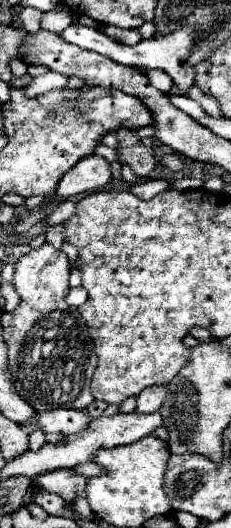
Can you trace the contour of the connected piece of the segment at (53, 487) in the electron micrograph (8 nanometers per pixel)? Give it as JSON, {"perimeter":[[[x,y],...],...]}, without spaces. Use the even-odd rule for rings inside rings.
{"perimeter":[[[75,468],[49,470],[45,474],[31,478],[31,484],[29,484],[29,490],[27,490],[27,496],[25,496],[25,504],[33,504],[33,492],[35,490],[45,490],[45,492],[57,494],[65,502],[73,504],[77,496],[85,496],[87,482],[89,482],[89,478],[77,476]]]}

